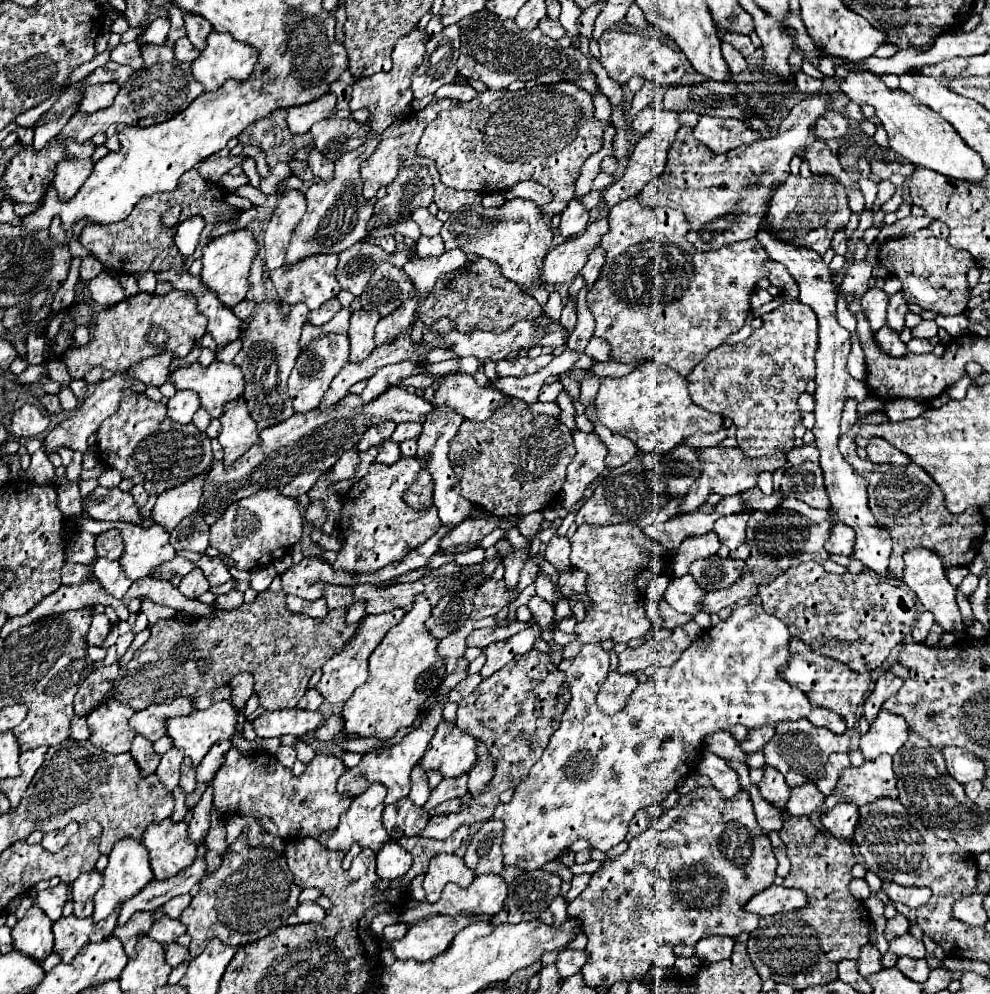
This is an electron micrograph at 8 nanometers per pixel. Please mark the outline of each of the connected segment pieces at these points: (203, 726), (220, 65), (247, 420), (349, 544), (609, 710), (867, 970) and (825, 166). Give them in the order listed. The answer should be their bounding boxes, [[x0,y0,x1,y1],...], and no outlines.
[[167,700,237,766],[193,32,259,92],[217,396,259,468],[333,458,441,574],[597,672,639,714],[857,944,883,978],[803,140,859,190]]

